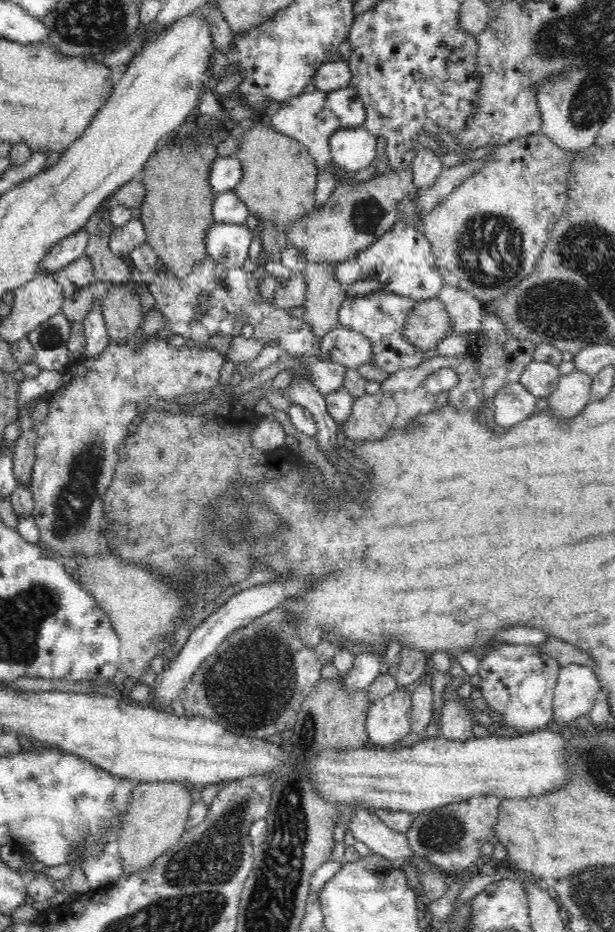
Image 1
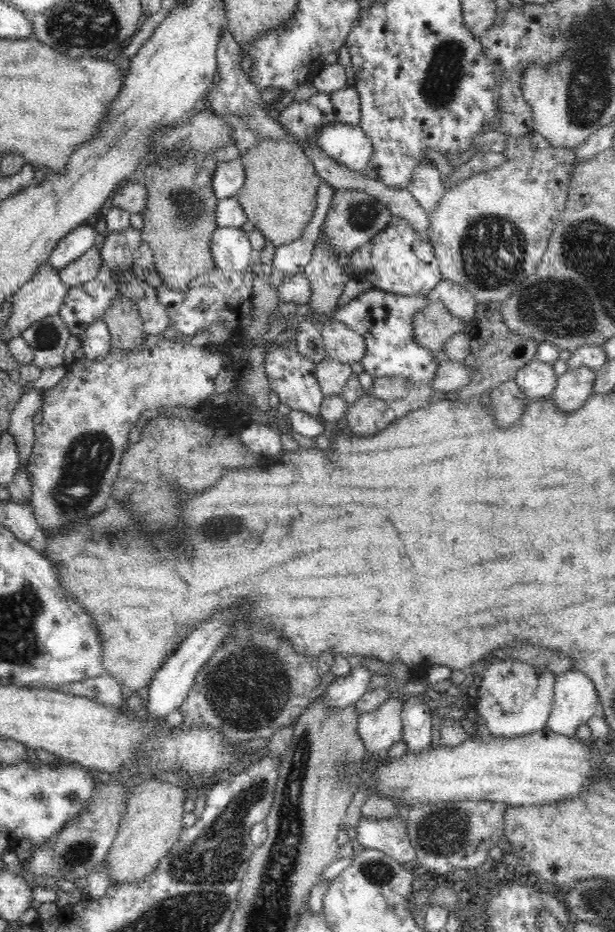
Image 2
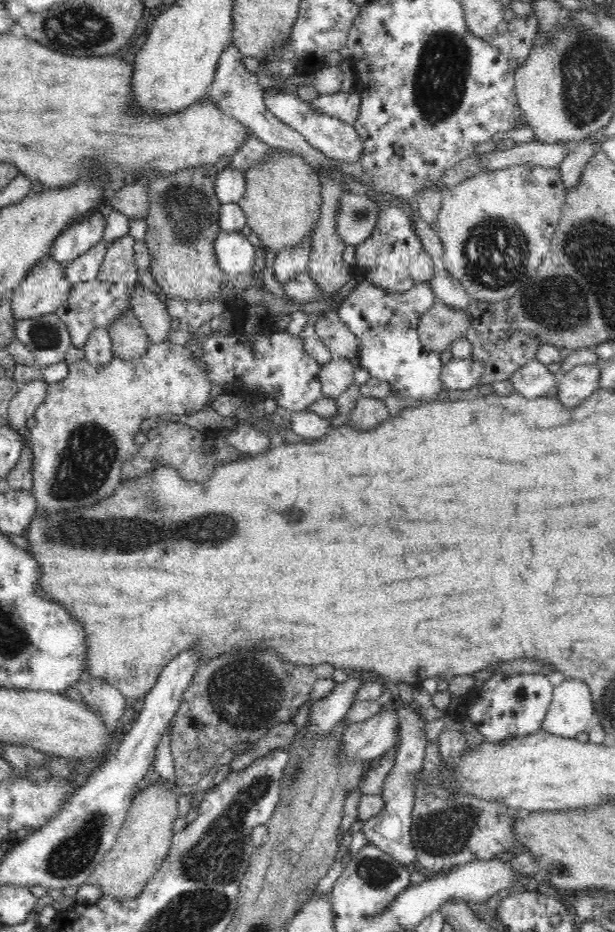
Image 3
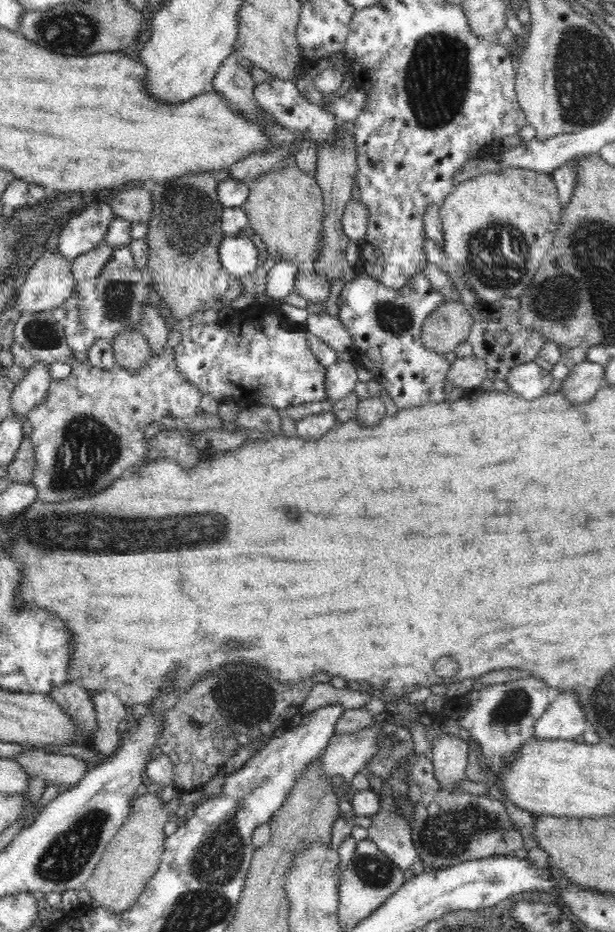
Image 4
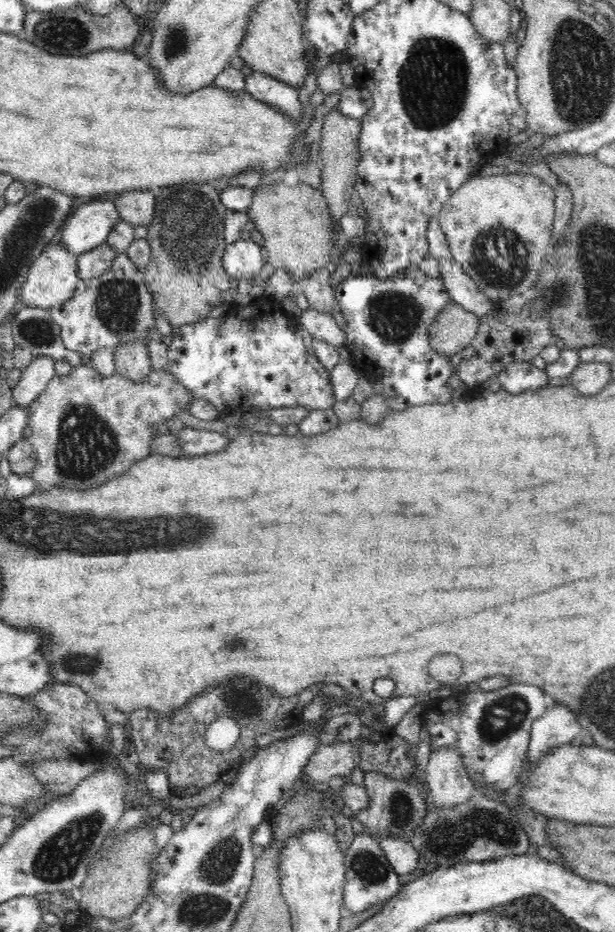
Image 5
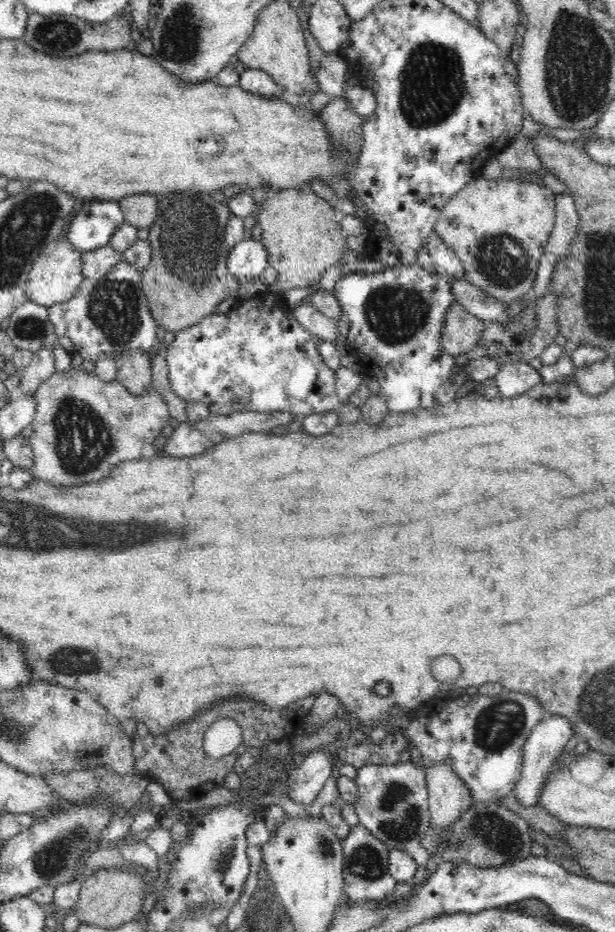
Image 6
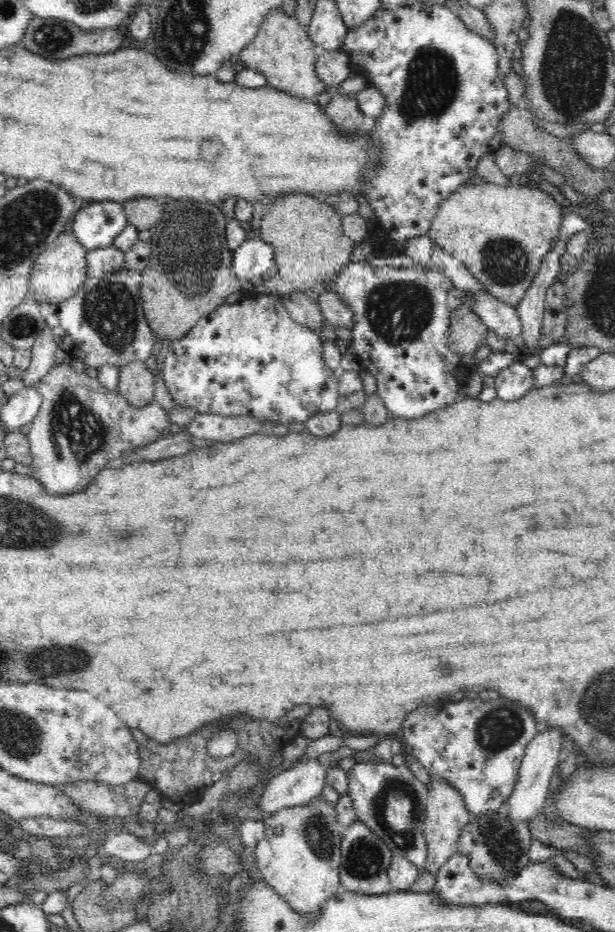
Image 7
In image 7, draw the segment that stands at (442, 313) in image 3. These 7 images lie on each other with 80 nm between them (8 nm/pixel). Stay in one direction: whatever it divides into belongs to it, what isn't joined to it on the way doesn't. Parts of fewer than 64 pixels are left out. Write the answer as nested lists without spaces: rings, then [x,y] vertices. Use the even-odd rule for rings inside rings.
[[[463,304],[450,316],[448,347],[458,355],[473,355],[485,344],[488,332],[487,326],[472,308]]]

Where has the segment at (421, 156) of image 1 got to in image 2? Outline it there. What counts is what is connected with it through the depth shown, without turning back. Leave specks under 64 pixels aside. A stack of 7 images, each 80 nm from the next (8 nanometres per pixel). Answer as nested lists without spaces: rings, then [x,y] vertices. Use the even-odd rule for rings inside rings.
[[[428,159],[414,170],[407,189],[428,213],[438,206],[440,198],[447,191],[444,182],[440,179],[440,172],[436,164],[433,164]]]

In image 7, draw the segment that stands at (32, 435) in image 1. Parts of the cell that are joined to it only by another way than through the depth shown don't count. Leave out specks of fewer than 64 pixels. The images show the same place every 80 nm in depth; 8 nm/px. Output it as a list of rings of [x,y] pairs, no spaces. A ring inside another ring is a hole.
[[[40,304],[44,326],[40,328],[40,332],[31,348],[31,364],[23,373],[23,381],[25,385],[38,385],[39,382],[54,368],[58,362],[55,358],[56,352],[60,349],[52,329],[46,326],[45,308]]]

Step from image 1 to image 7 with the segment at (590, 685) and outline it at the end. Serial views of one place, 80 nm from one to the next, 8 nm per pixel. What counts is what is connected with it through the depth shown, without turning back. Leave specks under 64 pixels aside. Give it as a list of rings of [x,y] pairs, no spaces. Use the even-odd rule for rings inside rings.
[[[557,726],[556,728],[541,728],[536,736],[530,740],[530,744],[526,746],[526,752],[519,768],[517,783],[504,806],[507,818],[509,818],[509,822],[512,822],[512,826],[515,826],[516,822],[528,824],[545,806],[548,786],[550,786],[550,780],[552,780],[552,776],[556,772],[556,766],[559,763],[558,754],[560,754],[560,748],[564,744],[565,736],[566,734],[563,734],[562,729],[557,728]]]

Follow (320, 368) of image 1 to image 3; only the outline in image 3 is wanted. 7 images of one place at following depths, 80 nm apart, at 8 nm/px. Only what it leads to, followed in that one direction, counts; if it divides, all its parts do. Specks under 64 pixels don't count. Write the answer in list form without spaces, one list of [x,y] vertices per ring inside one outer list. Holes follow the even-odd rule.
[[[333,359],[321,366],[320,382],[324,397],[336,400],[354,383],[355,368],[348,359]]]

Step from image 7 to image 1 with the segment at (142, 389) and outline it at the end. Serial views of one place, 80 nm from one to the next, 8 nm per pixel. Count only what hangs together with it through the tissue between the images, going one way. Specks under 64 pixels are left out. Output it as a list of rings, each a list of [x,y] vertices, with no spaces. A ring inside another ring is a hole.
[[[112,284],[102,301],[106,328],[111,342],[134,343],[143,324],[142,299],[132,285]]]

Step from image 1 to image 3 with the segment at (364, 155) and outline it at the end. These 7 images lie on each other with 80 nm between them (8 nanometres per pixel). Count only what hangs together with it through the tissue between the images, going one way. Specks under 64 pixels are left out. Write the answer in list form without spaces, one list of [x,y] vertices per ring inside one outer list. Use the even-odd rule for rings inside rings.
[[[265,90],[264,103],[266,109],[270,110],[282,123],[292,127],[296,132],[302,134],[308,144],[320,150],[328,159],[338,163],[360,164],[364,146],[358,131],[354,126],[344,123],[338,118],[332,118],[314,109],[308,102],[303,102],[292,90]]]

